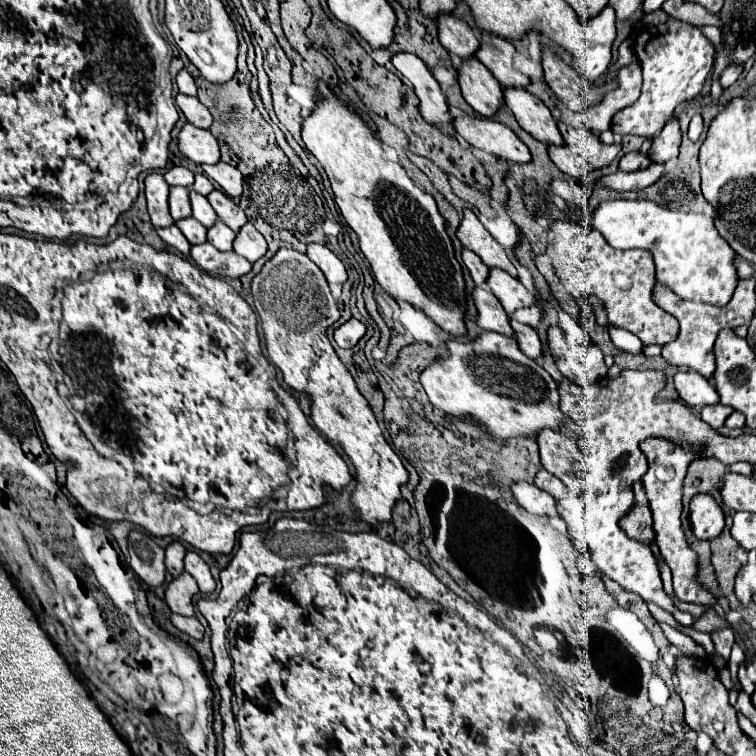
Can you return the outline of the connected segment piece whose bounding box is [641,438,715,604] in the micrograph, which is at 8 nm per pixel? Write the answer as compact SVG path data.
M647 438L641 442L641 450L647 456L649 470L643 476L643 486L649 498L649 506L653 512L653 530L655 530L655 542L665 556L665 562L671 566L673 572L673 590L675 596L683 602L695 602L695 604L713 604L713 596L703 590L699 584L695 584L695 572L697 572L697 554L689 550L687 540L681 530L681 482L685 478L685 470L693 458L699 458L699 452L683 450L663 438Z

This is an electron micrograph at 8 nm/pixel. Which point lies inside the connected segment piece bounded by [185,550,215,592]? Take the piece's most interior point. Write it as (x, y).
(194, 564)

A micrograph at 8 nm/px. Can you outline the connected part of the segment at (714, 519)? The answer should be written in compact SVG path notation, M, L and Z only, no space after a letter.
M697 494L689 504L689 520L693 534L699 540L711 540L721 534L725 516L719 504L709 494Z

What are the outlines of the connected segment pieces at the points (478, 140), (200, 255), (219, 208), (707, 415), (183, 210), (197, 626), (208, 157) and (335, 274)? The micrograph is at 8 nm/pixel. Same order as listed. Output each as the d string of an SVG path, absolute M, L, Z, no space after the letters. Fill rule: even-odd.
M455 118L457 132L475 148L485 150L505 162L531 162L529 148L503 124L491 118Z
M209 242L191 246L191 260L211 276L239 278L251 270L251 264L235 252L219 252Z
M213 190L213 192L207 196L207 200L209 200L209 204L213 206L217 218L223 220L233 232L237 232L237 230L247 222L245 212L243 212L229 196L225 196L223 192Z
M713 404L713 406L703 406L699 416L703 422L707 422L711 428L721 428L725 418L731 414L733 410L729 406L723 406L723 404Z
M173 186L169 188L169 210L173 220L189 218L191 216L191 204L189 204L189 188Z
M173 614L173 616L171 616L171 622L173 622L175 628L179 628L179 630L185 632L185 634L189 634L191 638L197 638L197 640L203 638L205 628L203 628L201 622L197 620L197 616L187 618L187 616L181 616L181 614Z
M185 124L177 136L177 146L185 158L197 164L219 162L219 146L209 130L201 130L191 124Z
M309 244L307 256L323 270L329 284L343 284L347 280L347 270L343 262L325 244Z

